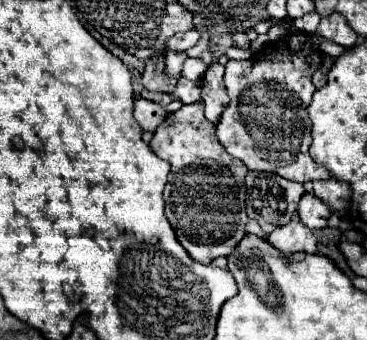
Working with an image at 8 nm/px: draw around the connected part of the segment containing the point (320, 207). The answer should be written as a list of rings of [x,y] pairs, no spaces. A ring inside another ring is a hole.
[[[305,194],[301,198],[297,210],[299,210],[301,222],[305,222],[313,230],[325,228],[327,220],[331,216],[331,208],[325,202],[321,202],[321,198],[317,198],[315,194]]]

